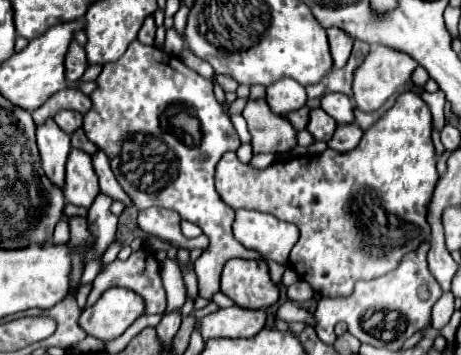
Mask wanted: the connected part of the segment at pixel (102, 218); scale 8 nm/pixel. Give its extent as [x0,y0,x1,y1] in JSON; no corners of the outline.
[85,193,117,263]

